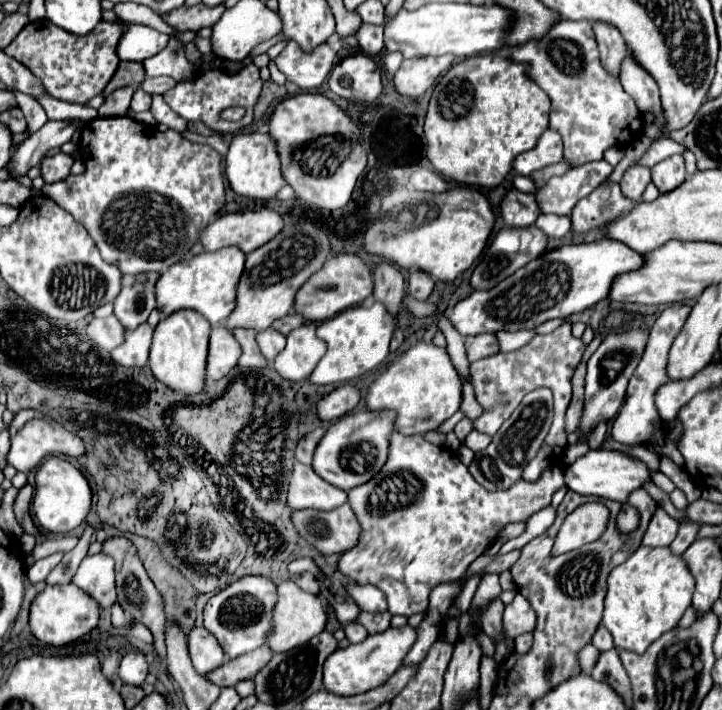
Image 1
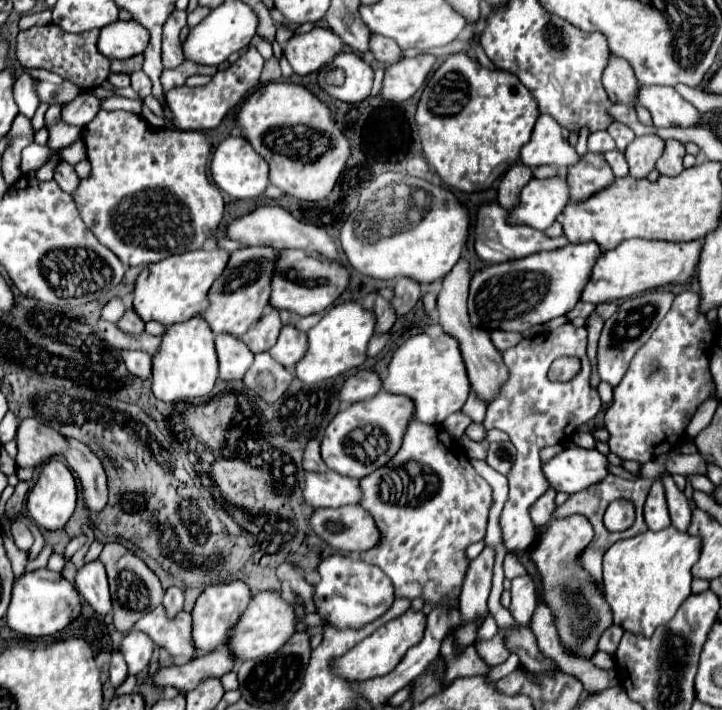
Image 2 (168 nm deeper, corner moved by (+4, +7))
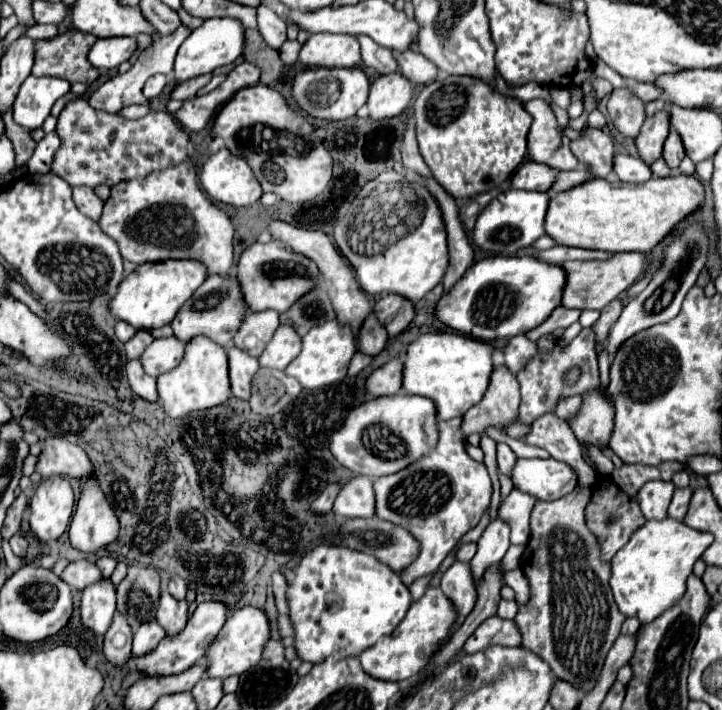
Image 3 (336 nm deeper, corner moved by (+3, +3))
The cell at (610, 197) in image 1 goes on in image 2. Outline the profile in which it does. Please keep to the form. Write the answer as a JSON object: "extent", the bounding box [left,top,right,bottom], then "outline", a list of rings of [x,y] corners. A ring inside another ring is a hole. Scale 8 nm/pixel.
{"extent":[567,152,615,202],"outline":[[[587,152],[573,168],[567,168],[569,194],[573,202],[589,198],[593,192],[609,186],[615,176],[603,156],[603,152]]]}

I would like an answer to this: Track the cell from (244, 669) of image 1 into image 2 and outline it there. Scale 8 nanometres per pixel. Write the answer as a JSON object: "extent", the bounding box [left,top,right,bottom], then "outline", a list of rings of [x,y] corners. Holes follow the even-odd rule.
{"extent":[151,646,235,692],"outline":[[[227,646],[215,648],[207,654],[197,656],[195,660],[183,664],[183,666],[169,666],[169,668],[159,668],[151,680],[155,686],[173,686],[179,692],[189,692],[193,690],[203,678],[215,676],[221,678],[225,672],[231,672],[235,668],[235,660],[229,652]]]}

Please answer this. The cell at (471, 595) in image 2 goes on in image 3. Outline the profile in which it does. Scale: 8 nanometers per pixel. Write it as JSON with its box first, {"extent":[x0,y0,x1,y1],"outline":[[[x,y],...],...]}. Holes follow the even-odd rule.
{"extent":[470,520,510,586],"outline":[[[494,520],[488,524],[488,528],[484,530],[482,538],[478,540],[478,552],[476,556],[470,560],[470,570],[472,570],[472,578],[474,578],[474,586],[480,584],[480,580],[484,578],[486,570],[494,564],[498,564],[502,560],[502,556],[506,554],[510,542],[508,542],[508,534],[510,528],[502,522],[502,520]]]}

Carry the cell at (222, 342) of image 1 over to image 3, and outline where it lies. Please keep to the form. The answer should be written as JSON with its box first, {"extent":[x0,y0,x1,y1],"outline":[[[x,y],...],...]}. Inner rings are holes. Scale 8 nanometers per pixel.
{"extent":[228,346,258,400],"outline":[[[230,346],[228,350],[228,364],[230,364],[230,388],[236,398],[248,400],[250,396],[250,380],[254,372],[258,370],[258,358],[248,356],[236,346]]]}

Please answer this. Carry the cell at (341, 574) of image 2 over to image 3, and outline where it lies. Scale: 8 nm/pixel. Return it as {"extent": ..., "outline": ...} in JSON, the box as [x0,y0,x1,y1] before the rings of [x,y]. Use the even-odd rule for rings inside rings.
{"extent":[288,544,410,664],"outline":[[[320,544],[310,550],[294,568],[294,578],[288,580],[288,606],[290,606],[290,620],[296,630],[296,650],[298,658],[308,660],[312,664],[324,660],[326,656],[346,658],[358,656],[370,644],[376,644],[382,636],[388,636],[404,618],[406,610],[410,608],[410,592],[398,580],[398,574],[386,568],[380,560],[366,556],[364,552],[354,552],[346,546],[328,546]]]}

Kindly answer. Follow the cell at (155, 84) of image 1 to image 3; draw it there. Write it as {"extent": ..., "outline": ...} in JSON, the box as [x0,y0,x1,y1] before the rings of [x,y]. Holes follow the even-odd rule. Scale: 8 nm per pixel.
{"extent":[170,74,210,100],"outline":[[[204,74],[204,76],[198,76],[198,78],[190,78],[190,80],[186,80],[186,82],[180,82],[180,84],[176,84],[176,88],[172,90],[172,94],[170,94],[170,98],[172,100],[186,100],[186,98],[192,98],[192,96],[196,96],[196,92],[202,88],[202,86],[206,86],[208,82],[210,82],[210,74]]]}

